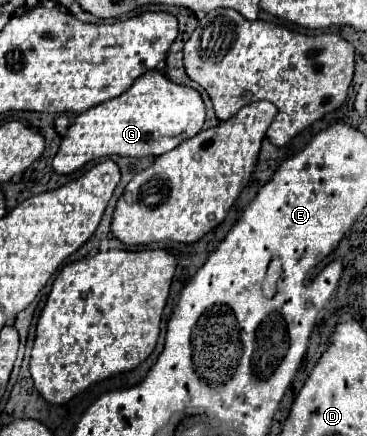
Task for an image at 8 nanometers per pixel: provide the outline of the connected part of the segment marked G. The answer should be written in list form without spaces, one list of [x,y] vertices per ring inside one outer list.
[[[148,71],[142,75],[126,93],[104,101],[82,115],[68,127],[66,137],[52,161],[58,175],[70,175],[84,167],[86,163],[106,157],[158,157],[182,141],[194,137],[204,125],[204,103],[196,89],[172,83],[158,71]]]

